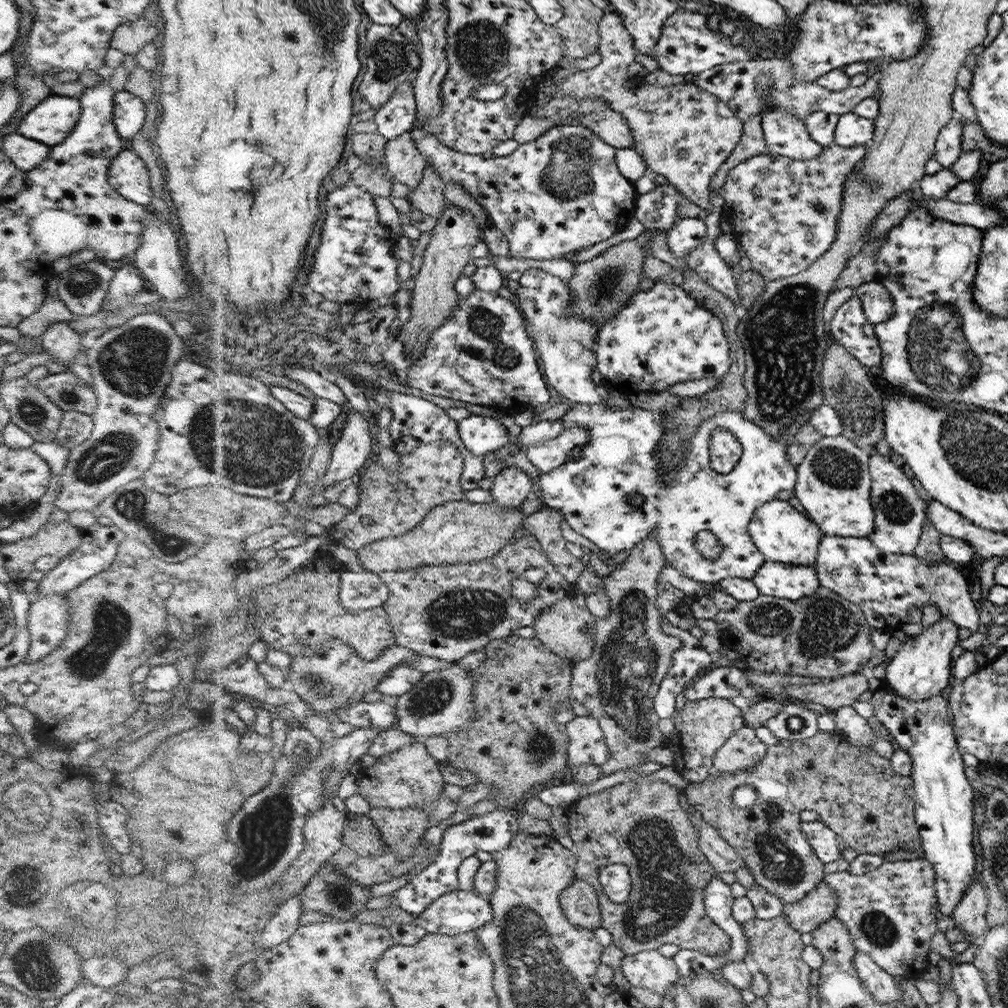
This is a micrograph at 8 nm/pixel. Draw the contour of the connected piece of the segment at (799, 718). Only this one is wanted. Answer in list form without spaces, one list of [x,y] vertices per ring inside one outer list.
[[[783,699],[781,711],[764,726],[779,740],[798,741],[812,738],[820,732],[818,715],[806,710],[801,702]]]

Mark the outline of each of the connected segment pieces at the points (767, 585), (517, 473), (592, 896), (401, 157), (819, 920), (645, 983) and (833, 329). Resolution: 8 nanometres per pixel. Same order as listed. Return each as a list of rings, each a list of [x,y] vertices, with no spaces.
[[[765,562],[752,582],[760,595],[801,600],[817,592],[820,579],[815,567],[784,562]]]
[[[515,466],[504,468],[502,472],[494,477],[494,486],[489,490],[493,499],[491,502],[500,508],[519,509],[532,490],[535,490],[535,485],[530,480],[530,477]]]
[[[576,876],[560,894],[561,906],[570,922],[578,927],[595,931],[601,927],[601,910],[596,889],[589,882],[582,882]]]
[[[413,131],[389,141],[386,162],[395,179],[412,191],[422,185],[429,166],[429,158],[420,150]]]
[[[821,881],[816,888],[792,904],[784,905],[781,916],[796,931],[812,933],[835,916],[838,896],[834,888]]]
[[[657,950],[625,955],[621,968],[631,986],[649,989],[663,998],[666,989],[680,977],[677,963],[672,958],[664,957]]]
[[[855,296],[836,310],[830,322],[830,334],[860,364],[868,368],[881,364],[881,346],[874,325],[867,321],[862,302]]]

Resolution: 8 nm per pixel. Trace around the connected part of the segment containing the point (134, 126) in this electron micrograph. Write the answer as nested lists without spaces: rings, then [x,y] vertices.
[[[126,91],[115,92],[113,121],[118,134],[127,143],[140,132],[146,118],[144,102],[135,94]]]

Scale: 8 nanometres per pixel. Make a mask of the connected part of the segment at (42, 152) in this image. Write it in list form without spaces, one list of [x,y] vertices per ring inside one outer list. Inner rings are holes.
[[[18,132],[5,135],[1,150],[12,163],[18,167],[18,171],[30,171],[40,166],[49,157],[51,147],[43,142],[26,138]]]

